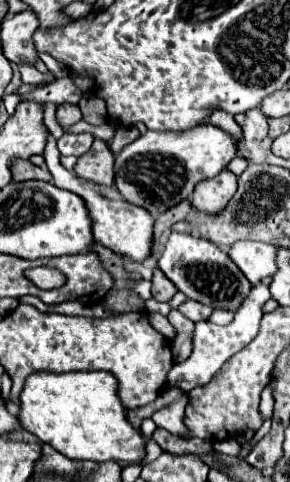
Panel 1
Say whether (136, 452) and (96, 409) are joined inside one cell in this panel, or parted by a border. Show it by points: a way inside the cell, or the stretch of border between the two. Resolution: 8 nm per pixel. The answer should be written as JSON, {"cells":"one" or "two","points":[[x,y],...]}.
{"cells":"one","points":[[124,456],[99,432]]}

